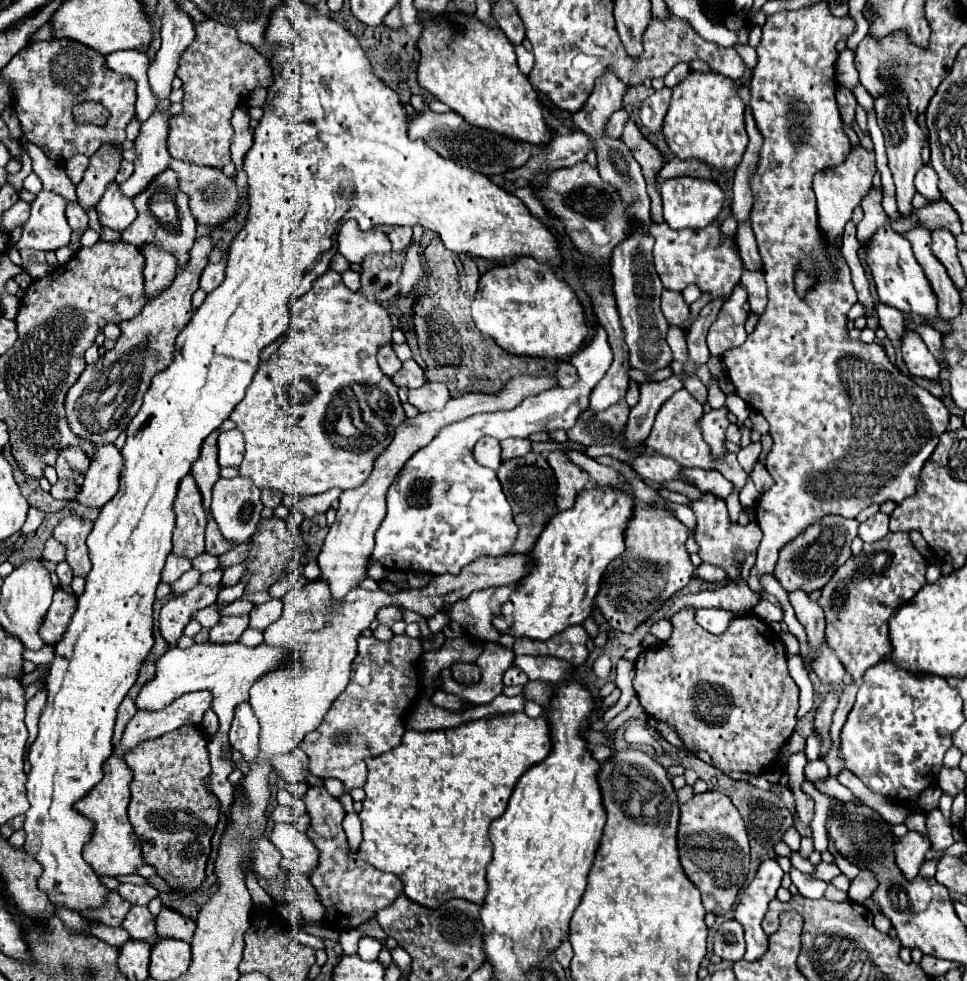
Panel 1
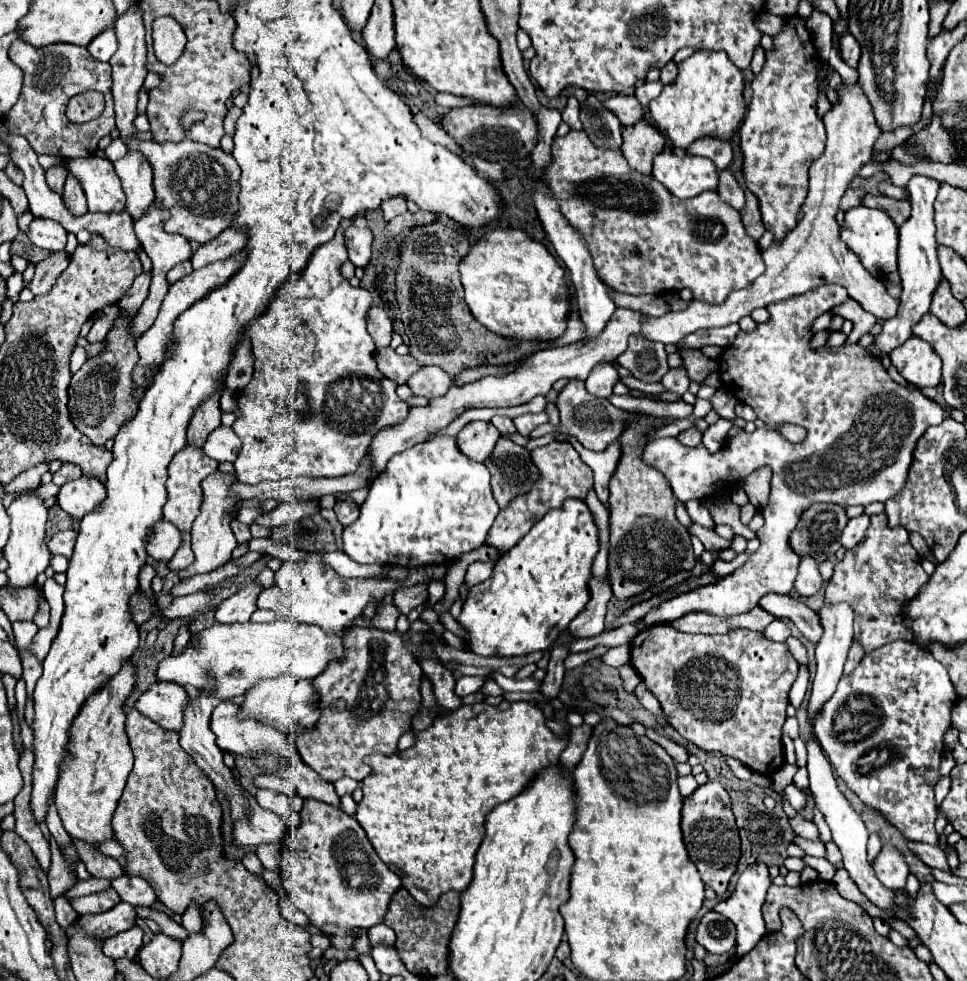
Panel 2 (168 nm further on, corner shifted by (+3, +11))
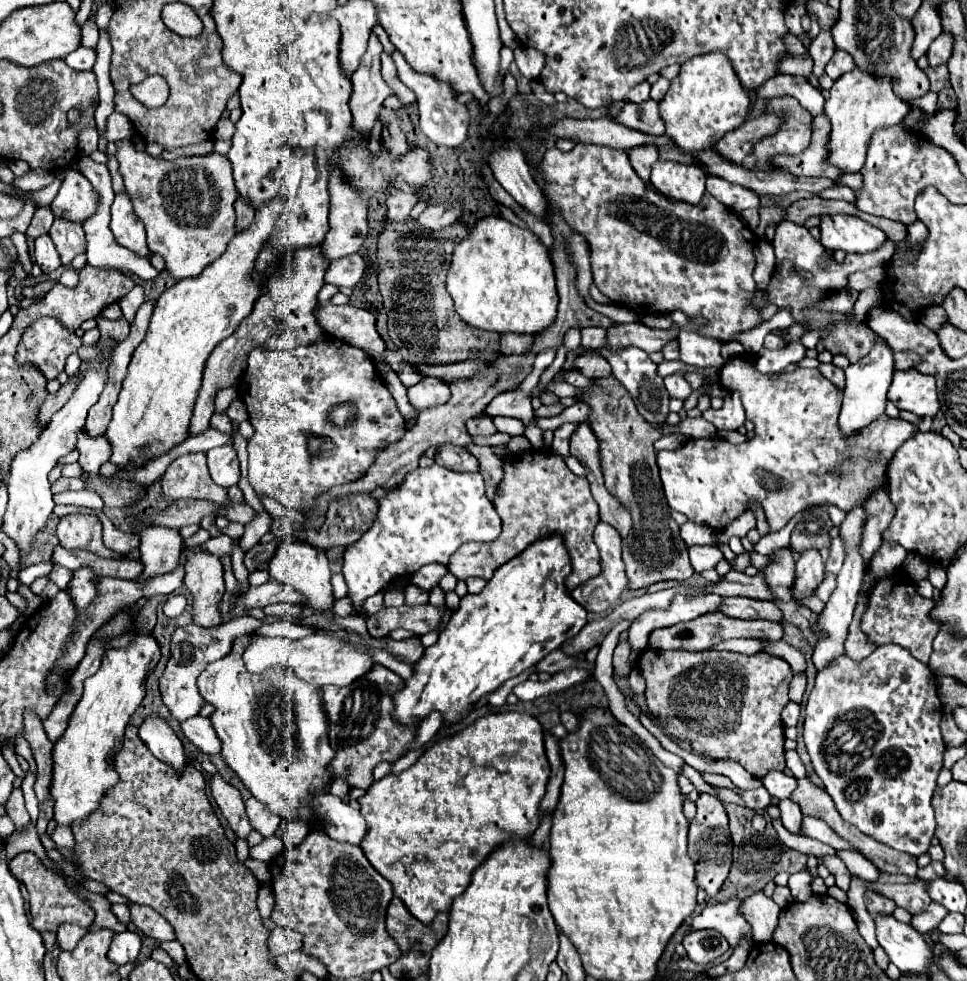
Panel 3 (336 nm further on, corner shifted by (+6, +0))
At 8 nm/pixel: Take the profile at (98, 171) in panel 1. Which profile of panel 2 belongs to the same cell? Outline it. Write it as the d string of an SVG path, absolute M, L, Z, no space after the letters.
M70 175L66 179L66 185L64 185L64 205L68 207L68 211L72 211L72 215L84 215L88 209L86 209L86 197L84 197L84 191L80 189L80 183Z

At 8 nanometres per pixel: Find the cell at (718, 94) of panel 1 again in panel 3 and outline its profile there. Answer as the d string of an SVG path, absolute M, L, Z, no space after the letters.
M703 54L681 64L681 72L671 80L671 88L659 102L661 118L667 126L667 136L687 154L699 154L713 148L727 132L745 122L749 96L743 90L737 74L729 68L725 54Z

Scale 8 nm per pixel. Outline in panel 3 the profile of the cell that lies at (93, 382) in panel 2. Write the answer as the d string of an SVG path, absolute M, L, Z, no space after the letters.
M85 428L77 432L77 450L79 450L79 464L85 472L99 472L101 464L109 462L113 454L113 446L105 434L89 436Z

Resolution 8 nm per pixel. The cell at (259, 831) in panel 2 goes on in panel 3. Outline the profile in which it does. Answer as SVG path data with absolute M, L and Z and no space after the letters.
M215 774L211 778L211 794L217 806L221 808L223 816L227 818L231 830L235 832L235 836L241 840L247 840L249 834L253 832L253 826L249 824L249 818L245 814L245 804L241 800L239 790L227 784L219 774Z

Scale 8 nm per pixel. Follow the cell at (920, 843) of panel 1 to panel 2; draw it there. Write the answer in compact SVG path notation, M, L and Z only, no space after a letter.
M892 845L882 847L880 855L876 857L874 871L876 871L878 881L884 887L888 887L892 891L904 889L906 877L908 877L908 865L904 863L904 857Z

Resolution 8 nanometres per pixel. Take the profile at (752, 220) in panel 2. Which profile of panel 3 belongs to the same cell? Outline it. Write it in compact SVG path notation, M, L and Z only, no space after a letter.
M719 176L707 178L707 192L711 192L725 206L731 206L735 212L745 210L745 208L761 208L757 194L753 194L751 190L739 184L731 184Z

